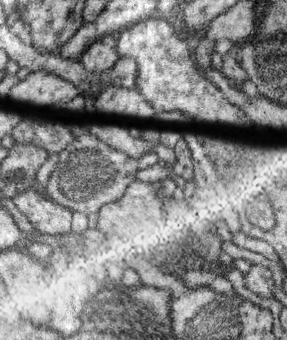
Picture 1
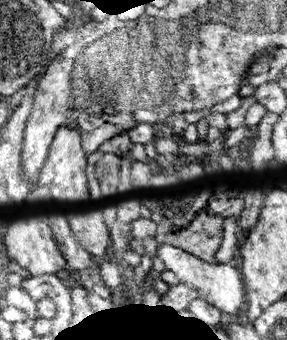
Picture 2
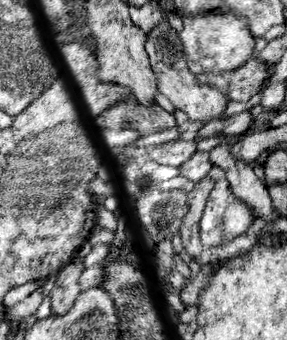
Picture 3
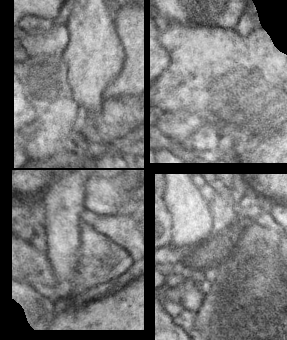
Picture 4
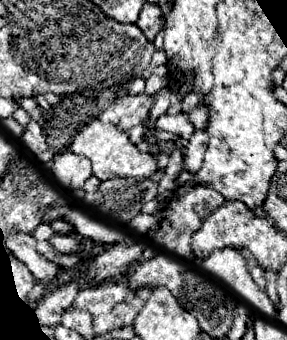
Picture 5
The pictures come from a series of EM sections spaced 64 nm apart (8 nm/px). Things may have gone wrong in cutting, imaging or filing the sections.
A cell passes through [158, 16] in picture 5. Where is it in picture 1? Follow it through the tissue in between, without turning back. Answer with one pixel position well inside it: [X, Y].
[259, 280]

